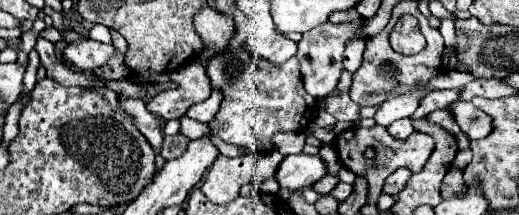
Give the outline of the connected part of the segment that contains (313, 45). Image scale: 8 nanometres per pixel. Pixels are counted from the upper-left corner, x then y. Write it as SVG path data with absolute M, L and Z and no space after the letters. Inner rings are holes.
M353 21L353 23L341 23L341 25L333 25L333 23L323 23L307 33L303 33L303 39L299 41L299 51L297 51L297 59L301 63L301 75L303 75L303 87L305 91L315 97L315 99L323 99L327 93L331 93L341 77L341 69L343 69L343 51L345 51L345 43L349 39L355 37L355 31L361 27L361 21Z

